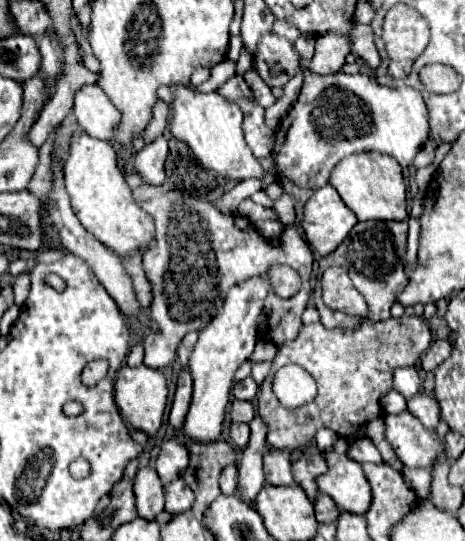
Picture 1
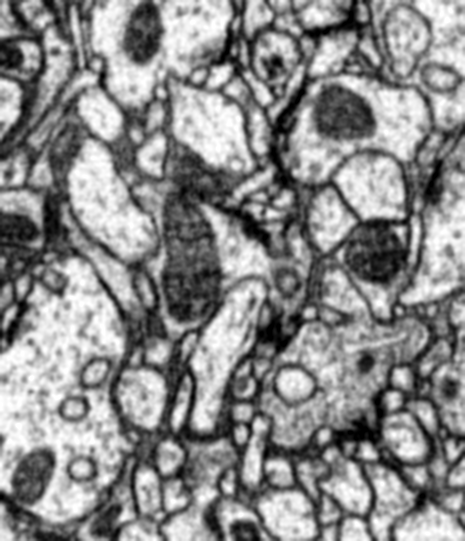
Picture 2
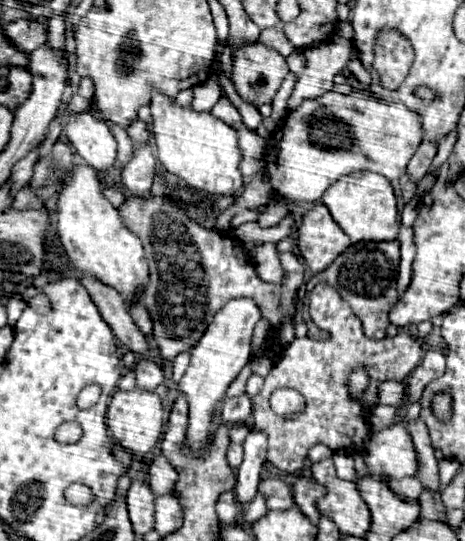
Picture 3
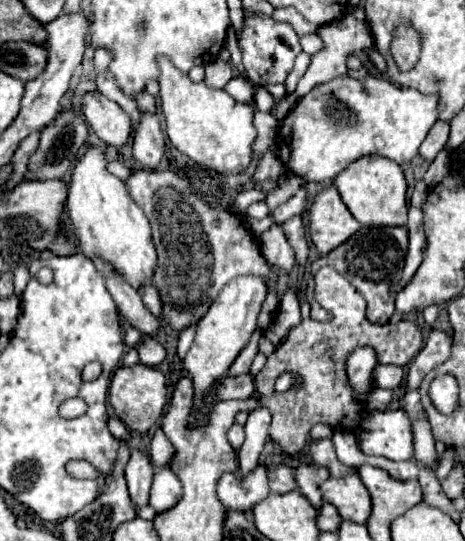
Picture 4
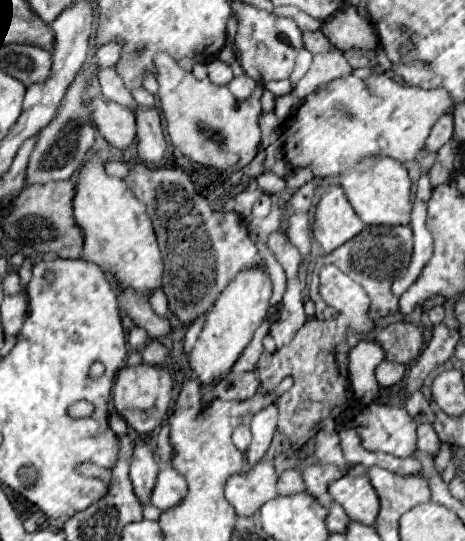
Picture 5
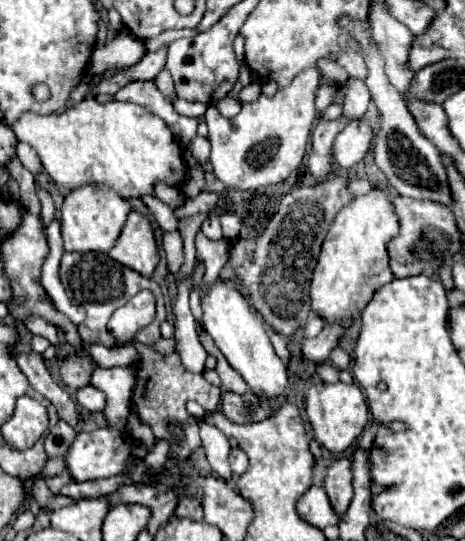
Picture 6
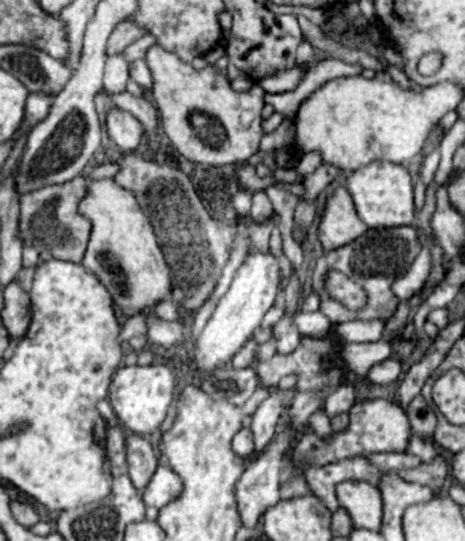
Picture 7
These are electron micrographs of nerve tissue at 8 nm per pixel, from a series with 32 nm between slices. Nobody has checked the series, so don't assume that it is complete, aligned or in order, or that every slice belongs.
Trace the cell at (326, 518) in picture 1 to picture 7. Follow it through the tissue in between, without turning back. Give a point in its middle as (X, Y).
(342, 524)

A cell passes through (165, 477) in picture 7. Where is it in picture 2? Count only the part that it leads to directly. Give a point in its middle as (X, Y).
(176, 498)

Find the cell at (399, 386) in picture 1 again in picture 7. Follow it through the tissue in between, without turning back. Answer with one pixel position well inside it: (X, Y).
(386, 372)

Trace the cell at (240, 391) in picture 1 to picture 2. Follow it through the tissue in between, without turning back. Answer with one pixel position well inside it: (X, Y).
(241, 390)

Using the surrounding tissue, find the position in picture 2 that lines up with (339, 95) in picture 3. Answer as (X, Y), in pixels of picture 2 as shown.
(353, 76)

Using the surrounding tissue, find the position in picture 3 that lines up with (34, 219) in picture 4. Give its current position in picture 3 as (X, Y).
(26, 245)

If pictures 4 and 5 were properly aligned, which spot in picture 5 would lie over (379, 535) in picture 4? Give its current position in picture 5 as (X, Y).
(385, 533)

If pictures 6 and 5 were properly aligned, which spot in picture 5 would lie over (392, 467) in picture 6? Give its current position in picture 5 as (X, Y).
(88, 450)

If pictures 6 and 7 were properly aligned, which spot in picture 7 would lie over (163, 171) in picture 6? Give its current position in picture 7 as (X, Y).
(308, 147)

